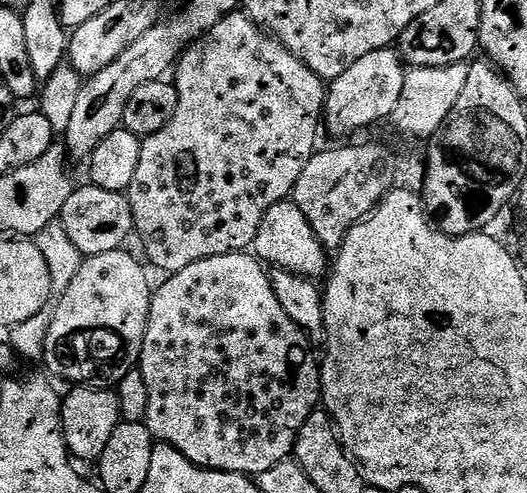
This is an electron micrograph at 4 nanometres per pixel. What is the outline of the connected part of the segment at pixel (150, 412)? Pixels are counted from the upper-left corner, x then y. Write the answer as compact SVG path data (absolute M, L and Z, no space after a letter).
M252 253L224 254L187 264L177 274L168 275L161 287L152 291L149 299L149 323L143 336L143 348L139 369L147 384L149 407L145 413L147 425L158 443L173 446L187 460L205 470L222 470L232 474L256 476L275 468L275 464L286 461L294 453L299 428L318 409L321 402L321 367L318 355L309 351L309 338L297 327L297 322L288 313L286 306L279 304L279 296L273 287L273 278L265 275L266 267Z

